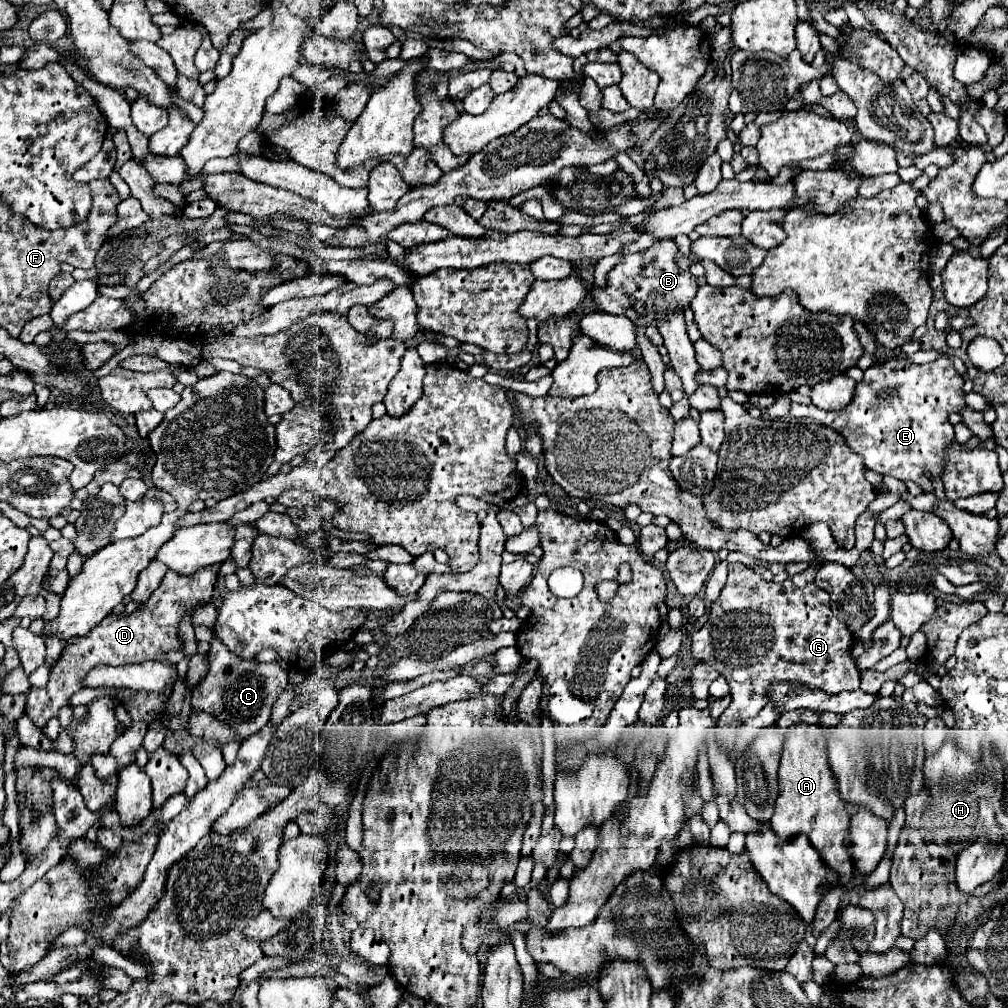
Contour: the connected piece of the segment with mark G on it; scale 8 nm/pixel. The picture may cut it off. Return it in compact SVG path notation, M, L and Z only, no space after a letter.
M729 563L727 583L721 589L721 595L717 597L717 601L713 603L707 623L691 637L693 657L697 661L703 661L715 667L727 679L731 687L733 701L727 713L719 717L719 727L723 729L719 733L721 737L719 745L723 751L731 751L731 743L735 743L735 733L731 729L737 727L743 719L757 715L769 703L769 687L773 685L773 681L807 683L809 687L821 689L829 695L859 687L861 673L855 667L855 661L851 657L853 635L831 613L827 591L819 591L819 587L815 587L813 579L817 569L819 565L813 565L799 575L791 575L783 583L773 583L773 581L765 581L755 571L747 569L743 563Z

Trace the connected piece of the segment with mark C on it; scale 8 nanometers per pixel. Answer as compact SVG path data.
M217 637L211 639L211 649L207 657L209 673L201 681L201 685L192 689L191 707L215 715L221 723L225 723L243 737L261 731L261 727L265 727L269 721L273 703L287 687L287 671L283 671L277 663L257 663L239 659L231 655L223 647L223 643L219 643Z

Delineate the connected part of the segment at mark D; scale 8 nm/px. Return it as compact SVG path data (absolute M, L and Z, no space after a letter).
M211 565L211 567L203 567L199 571L195 571L193 575L177 575L175 571L167 571L161 585L153 591L153 595L147 599L147 603L143 603L143 607L139 607L137 611L133 611L131 615L127 613L111 613L107 615L107 619L103 619L87 637L83 639L71 639L65 647L63 647L63 653L59 657L59 661L51 667L49 671L49 681L43 689L31 689L29 695L27 695L27 707L25 707L25 715L37 723L37 725L43 725L47 723L53 715L59 713L59 709L63 705L67 705L67 699L77 691L81 689L81 679L87 671L91 671L91 667L97 667L97 665L106 666L121 666L125 664L137 664L143 663L143 661L163 661L165 663L165 651L169 649L181 649L181 639L179 639L179 623L185 615L185 611L189 607L199 607L203 603L209 603L211 601L211 595L213 595L213 585L217 581L217 573L219 573L219 567L221 565Z

